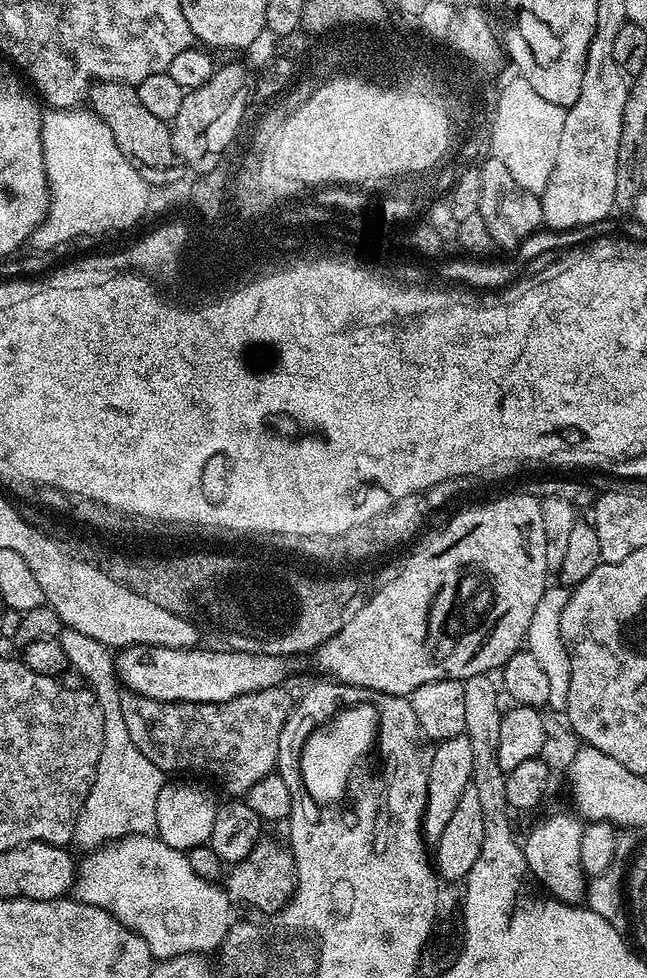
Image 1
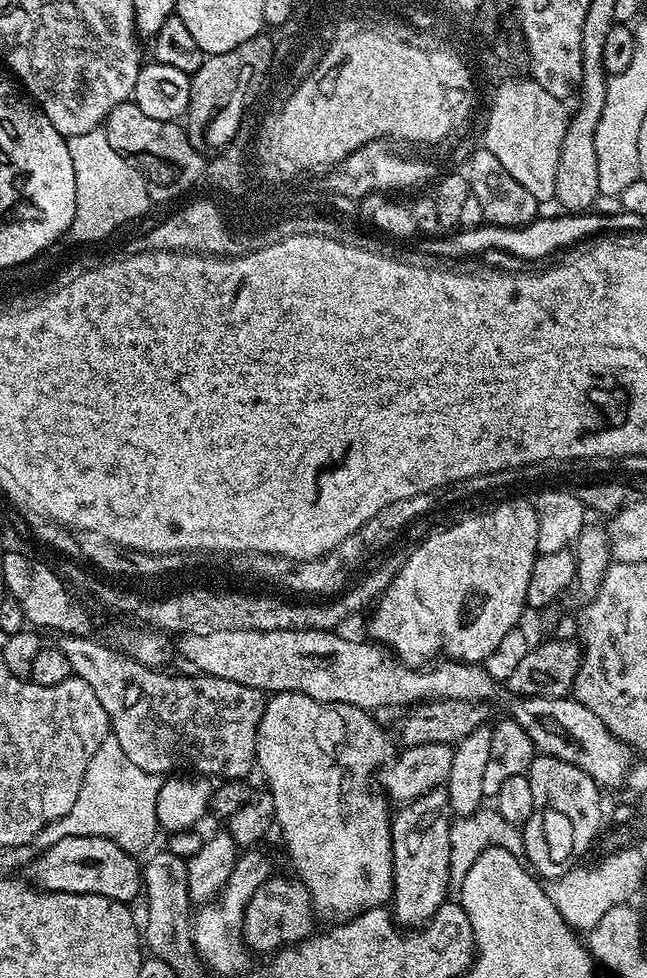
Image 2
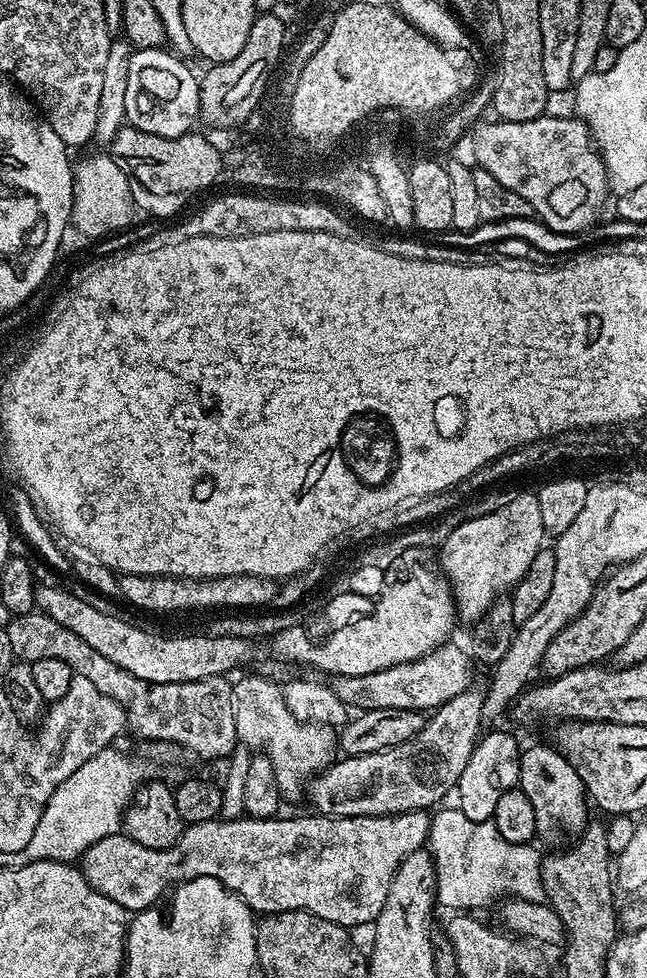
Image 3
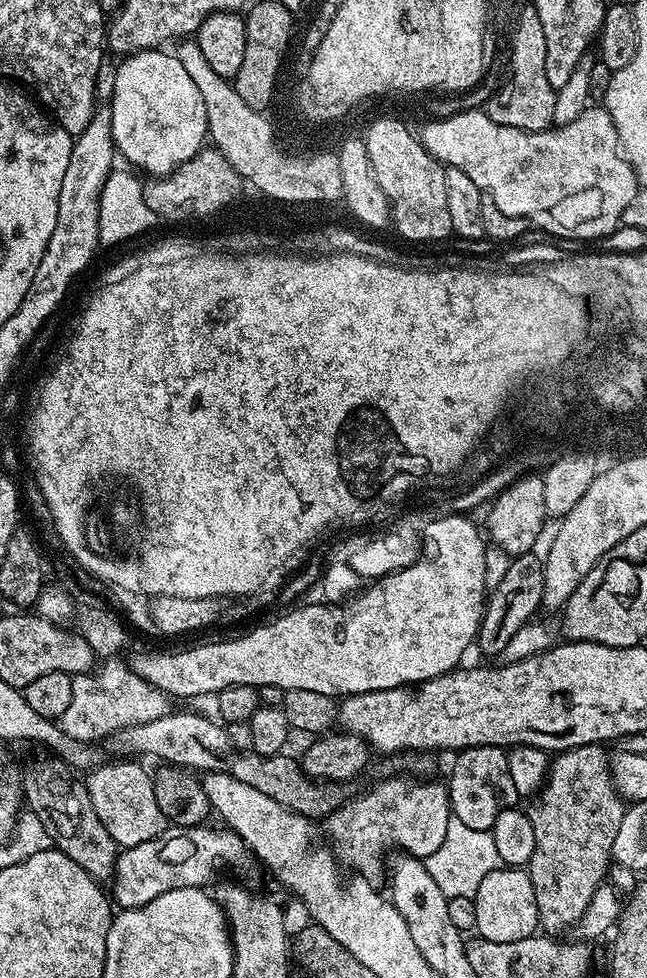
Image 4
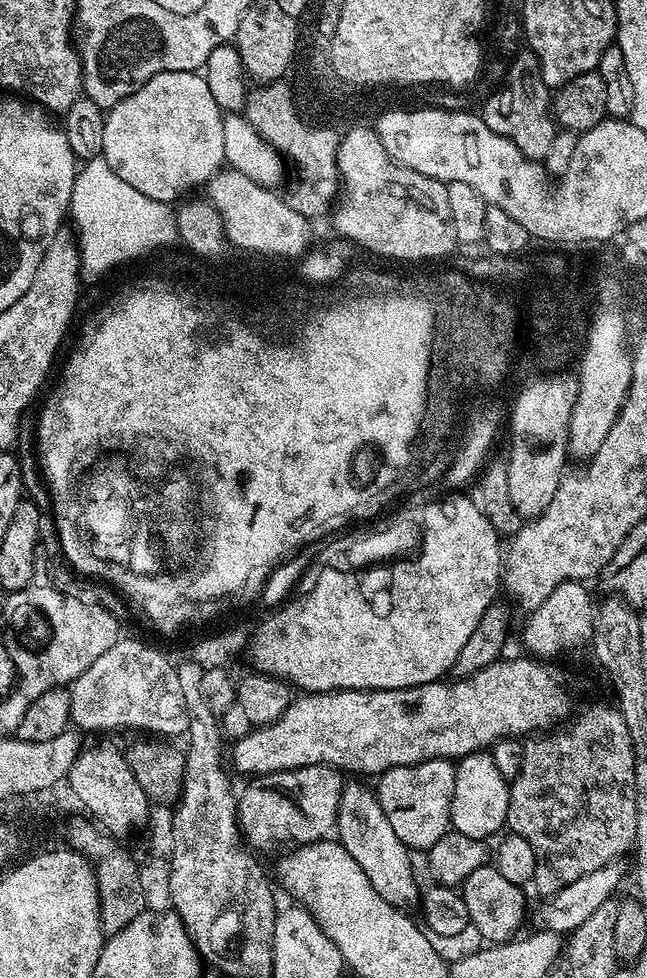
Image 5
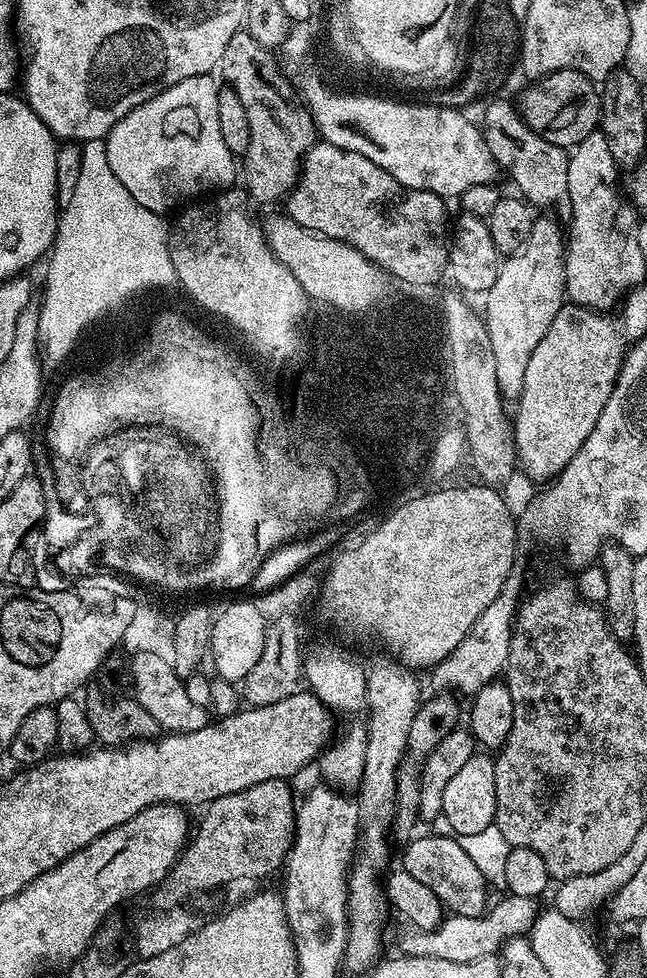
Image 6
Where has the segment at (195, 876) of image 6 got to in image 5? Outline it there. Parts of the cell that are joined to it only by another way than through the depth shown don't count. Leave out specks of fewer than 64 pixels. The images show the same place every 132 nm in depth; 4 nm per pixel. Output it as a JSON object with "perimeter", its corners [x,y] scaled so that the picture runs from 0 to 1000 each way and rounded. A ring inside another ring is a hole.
{"perimeter":[[[507,781],[491,783],[467,783],[454,787],[419,789],[410,793],[397,793],[382,799],[383,803],[368,814],[365,833],[372,854],[379,862],[396,871],[417,871],[434,863],[439,865],[462,865],[482,863],[502,858],[519,846],[522,820],[535,798],[524,785],[512,785]]]}

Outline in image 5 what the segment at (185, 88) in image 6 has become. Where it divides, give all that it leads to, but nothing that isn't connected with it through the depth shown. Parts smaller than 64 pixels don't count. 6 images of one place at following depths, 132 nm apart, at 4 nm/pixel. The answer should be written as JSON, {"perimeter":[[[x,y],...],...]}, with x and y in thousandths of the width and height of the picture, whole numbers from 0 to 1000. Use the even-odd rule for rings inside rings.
{"perimeter":[[[308,73],[238,76],[218,90],[178,103],[168,110],[161,120],[158,163],[167,167],[170,174],[176,174],[176,178],[182,178],[182,182],[189,182],[189,186],[201,186],[201,190],[226,198],[226,202],[266,209],[289,201],[295,192],[320,189],[321,183],[348,171],[346,119]]]}

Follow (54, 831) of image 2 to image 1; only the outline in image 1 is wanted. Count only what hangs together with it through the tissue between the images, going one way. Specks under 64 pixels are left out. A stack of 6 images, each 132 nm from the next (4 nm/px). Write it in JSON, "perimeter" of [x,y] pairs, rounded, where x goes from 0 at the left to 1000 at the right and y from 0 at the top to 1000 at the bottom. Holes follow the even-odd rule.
{"perimeter":[[[99,642],[90,653],[96,665],[102,665],[110,686],[117,686],[127,694],[144,699],[141,702],[161,731],[158,771],[151,775],[151,787],[139,804],[139,812],[121,832],[116,862],[124,862],[130,869],[141,869],[192,855],[235,855],[241,850],[244,812],[257,801],[257,790],[238,783],[238,779],[232,779],[207,759],[201,759],[201,749],[189,736],[189,708],[182,702],[175,668],[158,656],[136,652],[133,648],[121,648],[121,644],[113,642]]]}

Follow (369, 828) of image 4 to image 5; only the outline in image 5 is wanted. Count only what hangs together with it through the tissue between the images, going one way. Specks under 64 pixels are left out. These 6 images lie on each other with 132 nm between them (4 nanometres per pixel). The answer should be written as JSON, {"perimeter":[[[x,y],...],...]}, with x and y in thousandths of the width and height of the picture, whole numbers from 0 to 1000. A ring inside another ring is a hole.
{"perimeter":[[[660,777],[651,781],[600,785],[584,794],[584,820],[603,836],[603,845],[632,869],[663,869],[696,850],[696,820],[702,812],[705,782],[697,777]]]}

